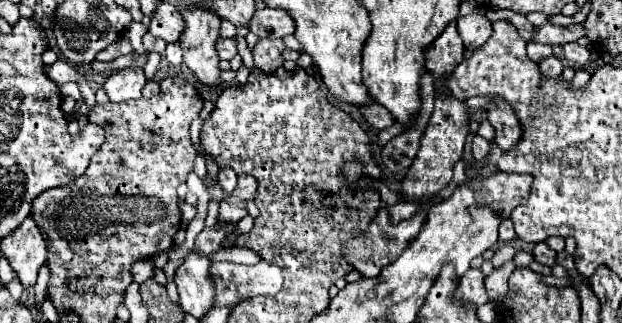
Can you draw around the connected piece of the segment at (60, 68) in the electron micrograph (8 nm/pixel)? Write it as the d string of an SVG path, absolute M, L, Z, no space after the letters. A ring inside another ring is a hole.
M56 60L54 64L50 64L48 66L48 76L56 82L56 84L60 84L62 86L62 82L70 82L70 78L72 80L76 80L78 84L80 84L80 92L84 92L84 78L82 76L78 76L76 74L76 68L72 66L72 64L68 64L66 60Z

